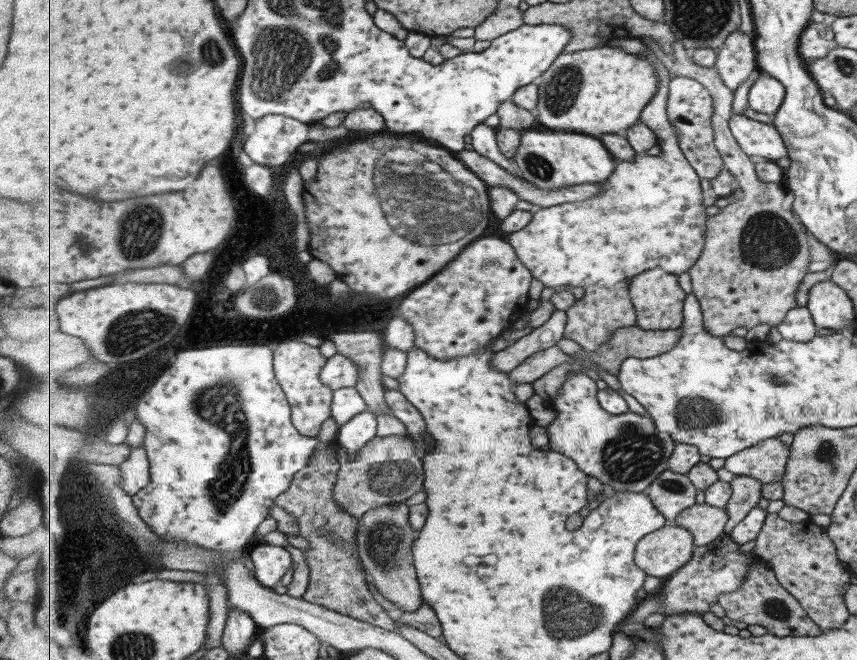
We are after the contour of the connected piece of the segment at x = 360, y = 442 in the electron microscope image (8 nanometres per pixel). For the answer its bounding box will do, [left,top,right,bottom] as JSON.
[336,410,377,456]

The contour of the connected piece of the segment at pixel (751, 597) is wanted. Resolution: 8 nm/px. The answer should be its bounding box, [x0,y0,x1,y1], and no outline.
[718,556,822,637]

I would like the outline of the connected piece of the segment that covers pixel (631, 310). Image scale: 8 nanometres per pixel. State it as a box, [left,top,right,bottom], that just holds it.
[564,279,638,352]

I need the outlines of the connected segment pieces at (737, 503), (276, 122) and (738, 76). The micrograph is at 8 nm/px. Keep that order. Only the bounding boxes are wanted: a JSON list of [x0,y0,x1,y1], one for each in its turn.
[[725,474,764,533],[243,115,309,168],[716,30,759,93]]

